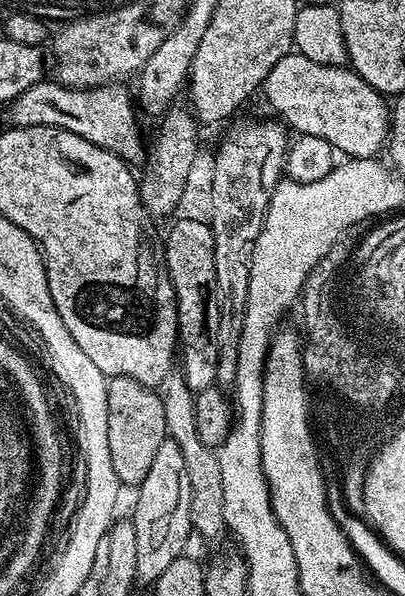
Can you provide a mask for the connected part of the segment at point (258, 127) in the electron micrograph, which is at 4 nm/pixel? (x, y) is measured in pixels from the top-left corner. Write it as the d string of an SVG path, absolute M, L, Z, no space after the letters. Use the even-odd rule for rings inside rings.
M279 120L244 121L225 135L220 149L215 150L214 215L211 221L214 235L214 261L218 279L218 371L216 385L232 387L238 375L238 343L242 339L242 327L246 319L246 299L250 295L250 263L258 235L270 207L276 185L285 172L285 161L290 144L290 133Z

